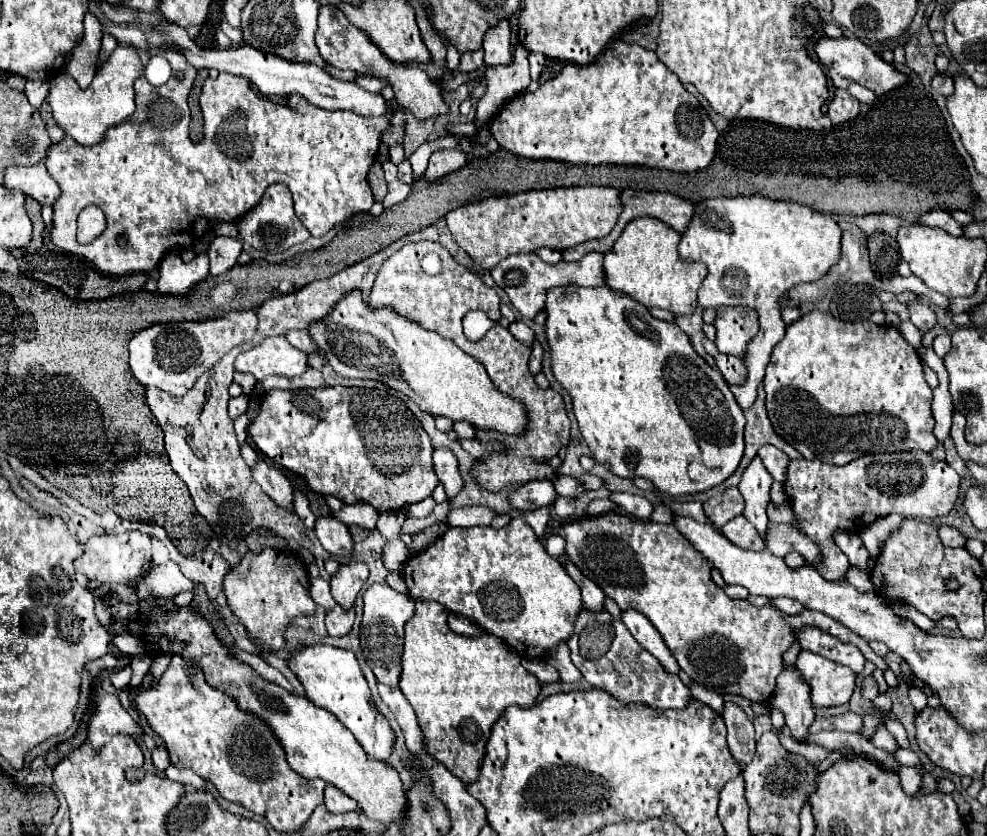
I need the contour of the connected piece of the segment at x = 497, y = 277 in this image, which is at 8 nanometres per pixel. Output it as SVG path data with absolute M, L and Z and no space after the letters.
M588 252L578 262L560 262L560 264L546 264L536 254L514 254L502 260L496 268L490 270L494 282L508 294L510 302L516 310L522 312L524 318L534 318L546 302L548 288L554 286L604 286L604 268L602 268L602 254Z

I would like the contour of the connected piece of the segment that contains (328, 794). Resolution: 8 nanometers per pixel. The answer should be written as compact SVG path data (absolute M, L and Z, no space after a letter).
M330 784L324 790L324 804L334 814L348 812L348 810L356 810L358 808L358 804L350 796L346 796L342 790L338 790L338 788L330 786Z

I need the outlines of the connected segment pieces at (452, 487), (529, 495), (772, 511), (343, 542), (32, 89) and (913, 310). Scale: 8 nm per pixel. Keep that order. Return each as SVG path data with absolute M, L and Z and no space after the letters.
M436 448L432 458L440 484L444 486L448 498L454 498L464 488L464 480L458 470L458 458L448 448Z
M532 480L508 494L508 502L516 510L536 510L554 504L556 490L550 480Z
M768 504L768 518L770 520L778 520L778 522L794 522L796 514L792 512L790 504L782 504L782 508L774 508L772 504Z
M318 518L316 520L316 536L326 550L334 556L350 558L354 554L354 542L346 524L336 518Z
M28 80L26 82L26 90L24 90L26 98L30 100L30 104L34 108L40 108L42 100L48 96L48 82L40 82L40 80Z
M914 296L908 304L908 314L910 314L910 322L922 332L930 332L936 326L936 314L932 312L932 308L928 304L922 304L922 300L918 296Z

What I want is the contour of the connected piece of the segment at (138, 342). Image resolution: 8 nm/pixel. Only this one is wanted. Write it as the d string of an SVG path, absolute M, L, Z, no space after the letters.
M252 310L230 312L224 318L202 322L156 324L136 332L130 340L130 368L136 380L144 386L156 386L172 396L184 396L198 376L210 370L226 352L248 342L258 328L258 318Z

